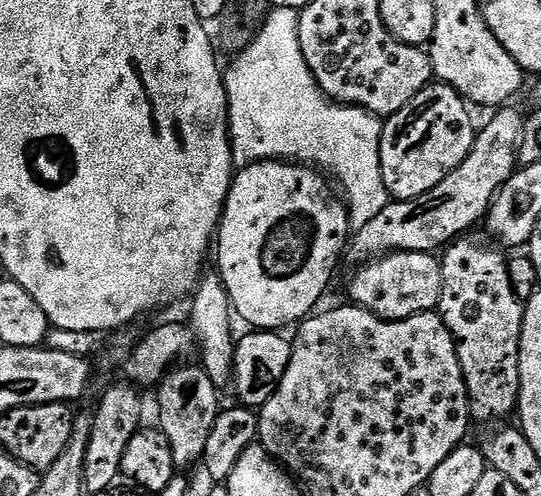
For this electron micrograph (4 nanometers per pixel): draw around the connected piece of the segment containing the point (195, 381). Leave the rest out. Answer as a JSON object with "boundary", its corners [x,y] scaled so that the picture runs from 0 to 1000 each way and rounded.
{"boundary":[[[325,736],[316,742],[301,760],[301,770],[292,774],[294,788],[294,853],[292,867],[312,889],[312,905],[320,913],[320,929],[325,944],[353,942],[373,927],[379,913],[379,895],[386,891],[386,873],[394,867],[394,849],[401,849],[409,815],[405,815],[407,782],[394,776],[394,768],[386,768],[386,760],[375,750],[373,738],[338,740],[346,736]]]}

